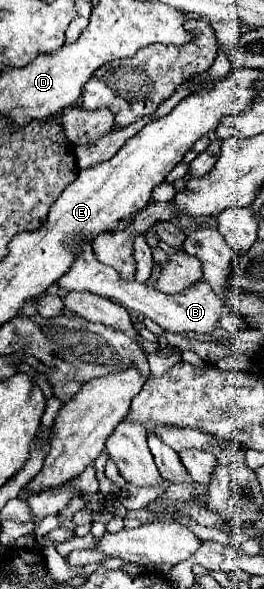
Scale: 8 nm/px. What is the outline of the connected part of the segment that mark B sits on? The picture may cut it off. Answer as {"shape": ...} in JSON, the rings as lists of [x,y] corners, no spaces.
{"shape":[[[69,235],[65,239],[65,243],[71,249],[77,249],[77,259],[73,261],[71,269],[57,281],[57,285],[61,289],[67,291],[89,291],[95,295],[103,295],[111,301],[121,303],[127,309],[133,309],[137,313],[143,313],[147,317],[151,317],[159,327],[163,327],[165,333],[177,333],[177,335],[185,335],[185,333],[213,333],[219,327],[219,317],[223,315],[223,305],[219,303],[219,299],[215,299],[211,287],[207,287],[205,279],[203,283],[197,283],[197,287],[191,287],[191,291],[183,291],[183,293],[175,293],[175,295],[167,295],[155,289],[149,289],[145,283],[137,283],[137,281],[123,281],[111,267],[103,265],[91,245],[91,239],[83,239],[77,235]]]}

